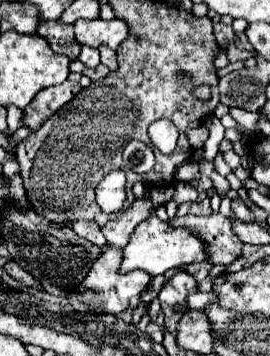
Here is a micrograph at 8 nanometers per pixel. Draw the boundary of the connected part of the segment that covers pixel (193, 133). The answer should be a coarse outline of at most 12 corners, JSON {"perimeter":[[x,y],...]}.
{"perimeter":[[207,127],[187,131],[193,149],[207,141]]}

